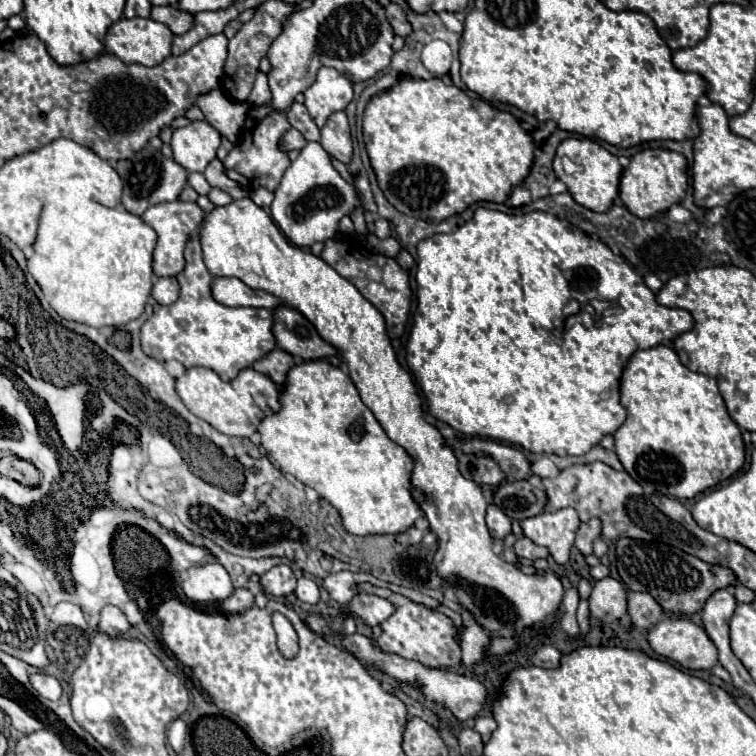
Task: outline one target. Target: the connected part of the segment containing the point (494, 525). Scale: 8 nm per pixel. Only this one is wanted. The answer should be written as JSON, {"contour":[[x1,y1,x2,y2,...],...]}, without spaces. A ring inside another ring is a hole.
{"contour":[[489,505,487,509,487,527,491,537,495,539,503,539,505,535,511,533,511,521,505,513,501,513,501,509,497,509,495,505]]}

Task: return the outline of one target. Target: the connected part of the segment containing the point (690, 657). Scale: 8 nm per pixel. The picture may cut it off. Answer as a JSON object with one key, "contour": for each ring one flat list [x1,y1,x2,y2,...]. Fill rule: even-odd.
{"contour":[[663,619,653,629,649,629,647,641,651,649,679,663,683,669,711,669,717,663,717,647,707,637,703,627,695,625,689,619]]}

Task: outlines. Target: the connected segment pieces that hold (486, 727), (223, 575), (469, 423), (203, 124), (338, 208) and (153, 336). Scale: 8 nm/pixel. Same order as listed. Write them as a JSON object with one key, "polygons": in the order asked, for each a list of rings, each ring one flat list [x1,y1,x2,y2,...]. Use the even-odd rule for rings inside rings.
{"polygons":[[[489,715,489,717,477,717,473,729,477,729,477,733,481,733,483,741,487,743,489,737,491,737,491,733,497,729,497,723,495,723,495,719,493,719,491,715]],[[219,563,189,569,181,587,193,603,223,601,233,593,231,577]],[[477,207,473,219,457,231,421,241,417,255,417,311,405,351,407,365,427,399,429,413,463,435,499,439,531,453,585,455,605,435,615,433,627,417,619,403,619,377,627,359,637,349,669,343,675,335,693,327,691,313,659,305,653,291,621,255,615,255,605,243,591,239,581,229,565,225,565,219,545,211,507,215],[573,255,583,255,585,261,581,266,591,267,597,273,599,297,616,301,622,310,619,315,601,315,597,321,589,311,581,311,581,323,565,331,563,341,555,345,549,327,535,321,535,277,537,271,543,277,551,277,547,259,563,259,557,263,563,271,575,269,577,259]],[[191,121,173,131,173,159,187,171,203,173,209,161,215,159,221,135,207,121]],[[307,143,301,149,301,155,285,171,275,199,271,203,271,215,281,231,297,247,311,247,315,242,327,241,335,235,337,225,343,215,349,215,357,207,355,189,333,169,327,151,319,143],[275,201,283,203,283,209,277,209]],[[193,235,187,241,185,247,185,269,177,275,179,281,179,299,167,307,159,307,141,327,141,347,143,351,157,359,157,361,169,361,175,359,179,363,183,363,185,369,189,367,207,367,213,369,223,381,231,381,241,369,251,367,255,361,259,361,261,357,265,357,265,353,269,353,275,347,273,341,273,313,269,309,255,309,255,307,225,307,221,303,217,303,211,297,211,283,213,277,207,271,203,257,201,257,201,243,199,237]]]}

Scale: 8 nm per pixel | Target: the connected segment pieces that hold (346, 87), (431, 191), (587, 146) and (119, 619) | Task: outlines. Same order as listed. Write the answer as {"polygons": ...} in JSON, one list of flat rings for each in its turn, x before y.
{"polygons":[[[321,67,315,83,305,91,305,107,319,127,325,125,331,113,343,111,351,99,351,81,331,67]],[[405,79,373,95,363,115,363,141,385,199,399,213,425,221,443,221,477,201,505,203,513,187,529,175,535,149,531,135,519,127,513,115,469,97,455,85,445,85,441,79]],[[584,137,561,141,553,159,553,171,557,179,561,179,567,185,569,193,579,205,603,213,605,209,609,209,609,205,613,205,613,199,619,193,619,177,623,167,617,161,617,157,603,149,598,141]],[[107,605,101,611,101,621,99,621,99,629,109,635,109,637,123,637,129,631,129,621,125,617,125,613,115,607,115,605]]]}

